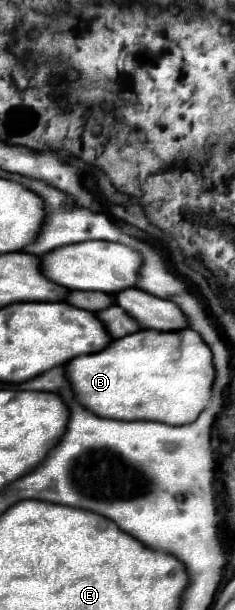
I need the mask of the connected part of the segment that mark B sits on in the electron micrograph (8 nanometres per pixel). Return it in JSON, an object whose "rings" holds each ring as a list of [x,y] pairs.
{"rings":[[[190,328],[174,332],[138,330],[116,338],[94,356],[78,356],[64,366],[76,400],[102,418],[190,424],[206,408],[214,382],[210,348]]]}

